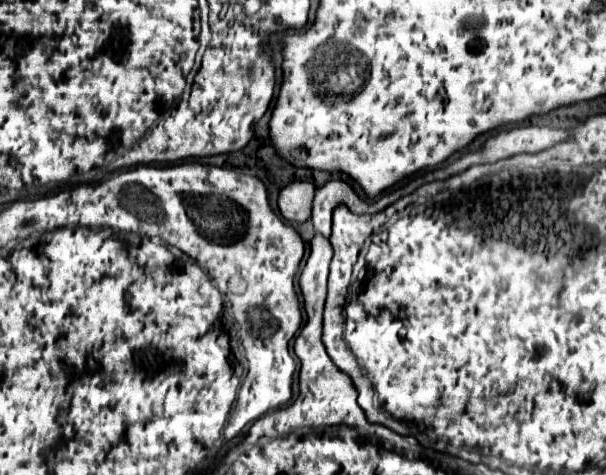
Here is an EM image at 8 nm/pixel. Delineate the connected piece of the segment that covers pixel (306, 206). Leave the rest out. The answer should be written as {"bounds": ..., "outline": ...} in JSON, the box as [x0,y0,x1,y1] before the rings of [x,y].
{"bounds":[278,182,314,222],"outline":[[[292,182],[280,192],[278,208],[288,222],[306,222],[312,212],[314,184],[310,182]]]}

